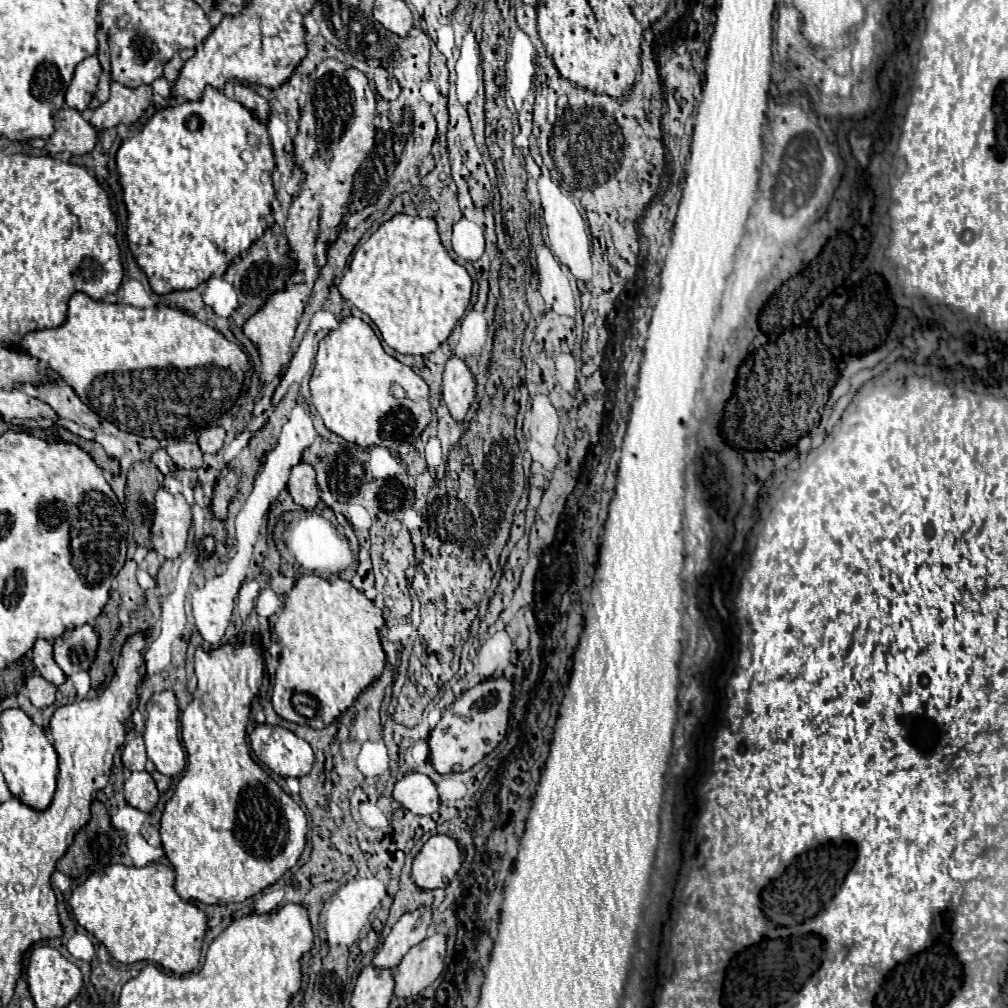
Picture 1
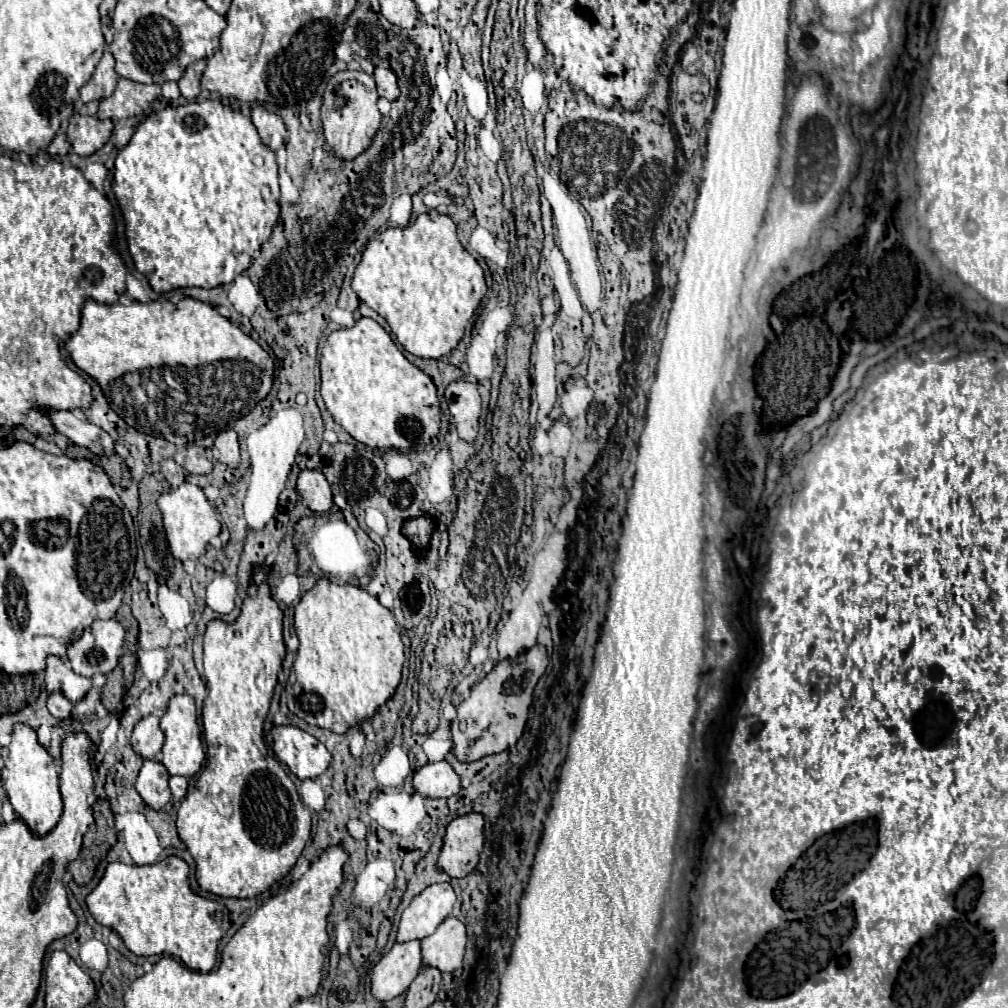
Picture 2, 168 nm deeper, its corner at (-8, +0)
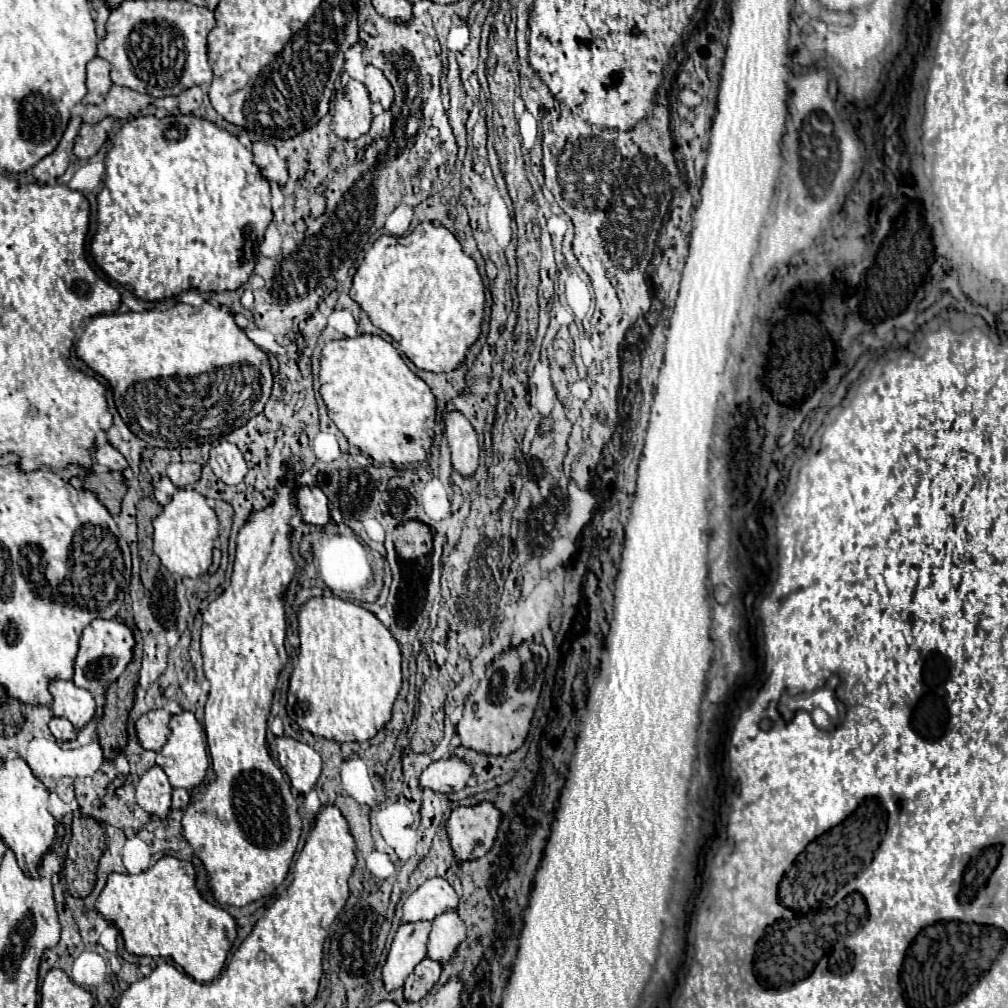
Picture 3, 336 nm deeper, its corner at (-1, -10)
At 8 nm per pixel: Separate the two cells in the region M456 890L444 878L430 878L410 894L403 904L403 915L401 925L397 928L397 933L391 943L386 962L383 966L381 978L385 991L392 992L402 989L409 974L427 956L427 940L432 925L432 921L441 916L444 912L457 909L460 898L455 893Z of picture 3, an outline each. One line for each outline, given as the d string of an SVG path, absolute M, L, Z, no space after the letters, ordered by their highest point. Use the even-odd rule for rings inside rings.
M430 878L404 901L401 924L433 921L444 912L457 909L460 898L455 891L444 878Z
M432 921L401 924L391 943L381 978L385 991L402 989L409 974L427 956L427 940Z

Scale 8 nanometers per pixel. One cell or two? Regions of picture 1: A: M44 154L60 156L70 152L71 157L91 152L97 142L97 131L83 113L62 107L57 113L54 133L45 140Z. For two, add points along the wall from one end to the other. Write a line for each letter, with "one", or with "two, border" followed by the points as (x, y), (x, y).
A: one

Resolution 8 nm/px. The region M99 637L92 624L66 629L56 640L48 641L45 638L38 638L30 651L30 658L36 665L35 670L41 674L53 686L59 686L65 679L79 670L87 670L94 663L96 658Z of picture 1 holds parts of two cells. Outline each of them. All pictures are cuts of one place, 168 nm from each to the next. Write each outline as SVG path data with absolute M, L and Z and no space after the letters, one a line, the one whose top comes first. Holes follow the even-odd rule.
M92 624L66 629L53 640L53 657L64 675L87 670L96 658L99 637Z
M38 638L33 648L31 648L29 656L36 665L37 673L41 674L48 682L52 682L53 686L58 687L65 682L67 676L54 661L53 641Z

